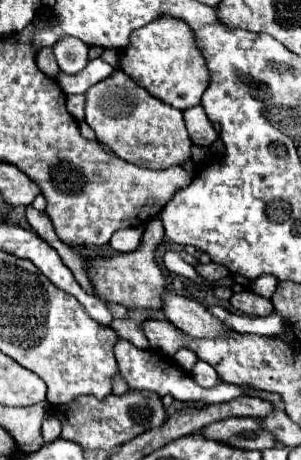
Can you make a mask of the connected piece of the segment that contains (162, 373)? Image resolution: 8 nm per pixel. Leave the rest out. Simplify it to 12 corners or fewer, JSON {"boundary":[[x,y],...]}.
{"boundary":[[114,347],[122,379],[134,391],[178,401],[226,403],[244,387],[202,389],[168,357]]}

